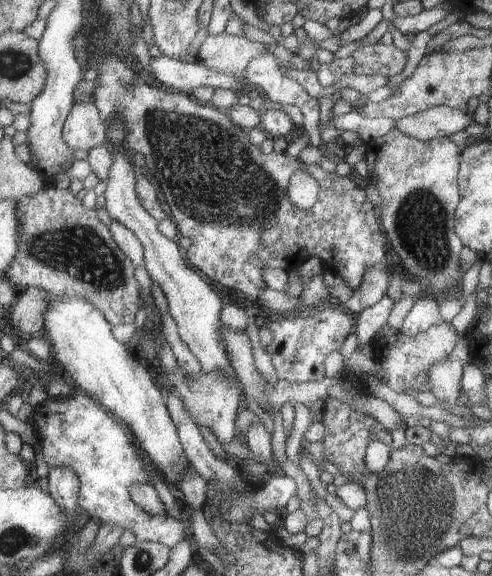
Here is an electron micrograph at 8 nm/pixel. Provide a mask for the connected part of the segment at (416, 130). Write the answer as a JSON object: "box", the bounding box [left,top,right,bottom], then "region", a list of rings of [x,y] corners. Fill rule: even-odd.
{"box":[396,106,474,140],"region":[[[448,106],[430,108],[425,112],[396,119],[400,132],[419,140],[445,138],[466,130],[474,118],[463,109],[452,109]]]}

